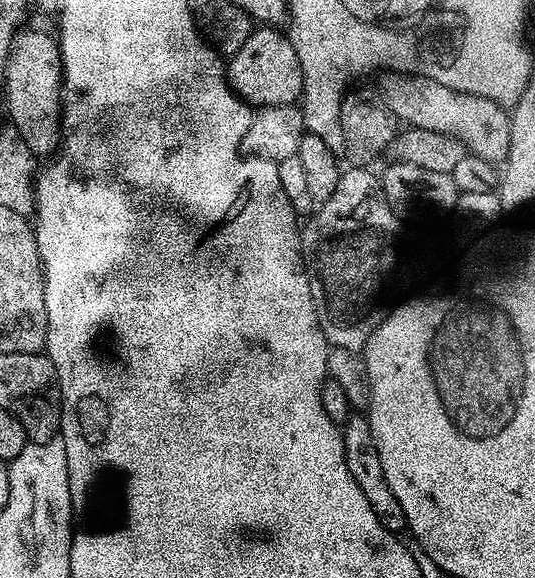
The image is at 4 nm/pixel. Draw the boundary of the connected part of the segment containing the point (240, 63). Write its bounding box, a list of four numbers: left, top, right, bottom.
[227,28,303,106]

